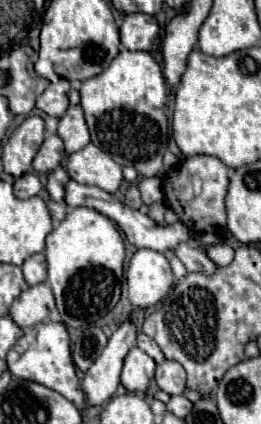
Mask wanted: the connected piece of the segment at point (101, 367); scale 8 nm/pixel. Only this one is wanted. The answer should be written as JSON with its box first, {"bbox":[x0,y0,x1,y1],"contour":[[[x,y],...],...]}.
{"bbox":[82,321,136,407],"contour":[[[124,321],[116,333],[110,337],[102,355],[92,363],[82,381],[82,391],[90,407],[104,405],[112,399],[120,385],[120,369],[130,347],[136,345],[136,327]]]}

